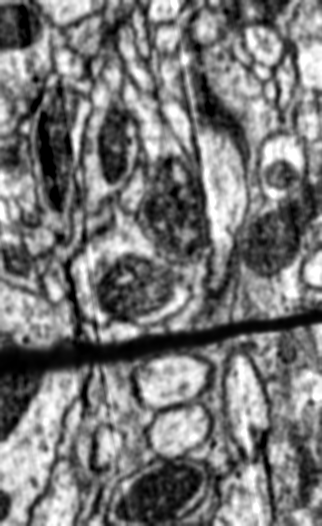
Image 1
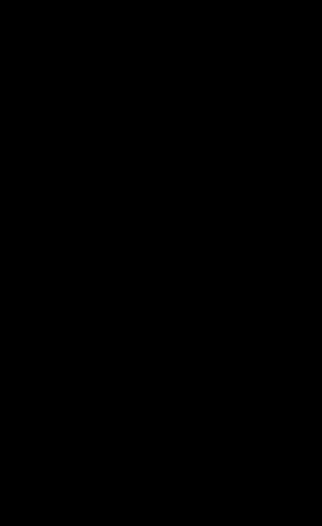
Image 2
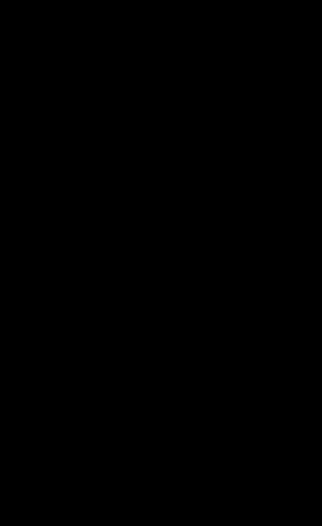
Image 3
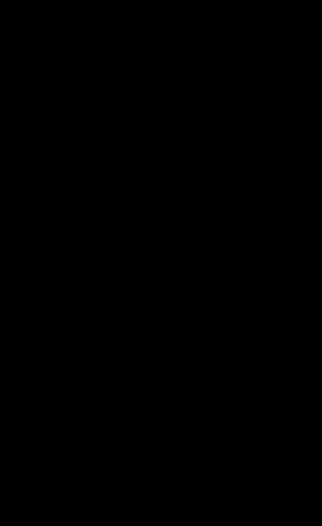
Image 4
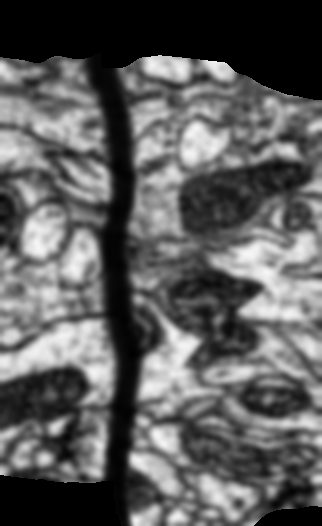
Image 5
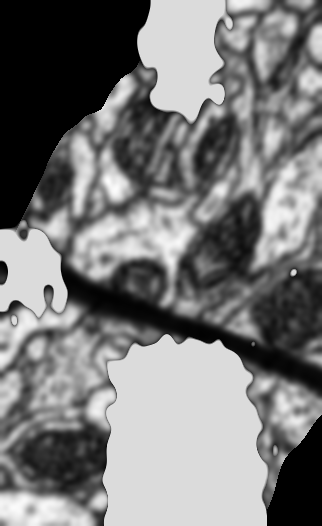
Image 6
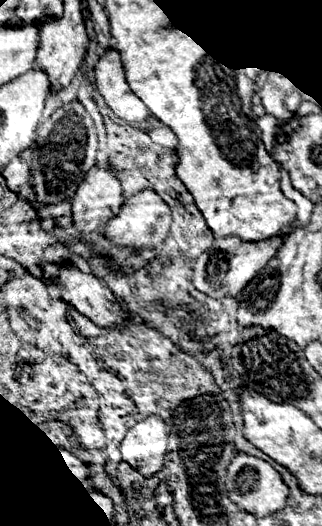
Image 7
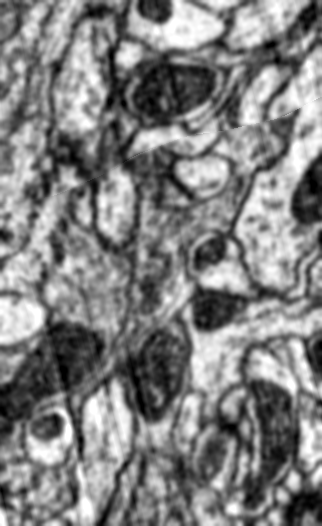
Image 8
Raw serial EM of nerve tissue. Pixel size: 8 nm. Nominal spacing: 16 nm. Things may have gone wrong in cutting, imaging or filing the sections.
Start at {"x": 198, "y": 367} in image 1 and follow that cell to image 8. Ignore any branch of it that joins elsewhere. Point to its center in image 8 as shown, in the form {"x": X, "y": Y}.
{"x": 205, "y": 176}

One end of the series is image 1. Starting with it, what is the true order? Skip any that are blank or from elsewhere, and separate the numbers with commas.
1, 5, 6, 7, 8

